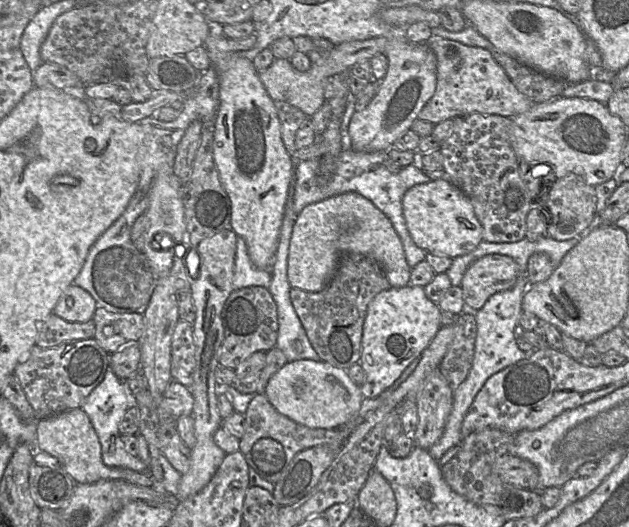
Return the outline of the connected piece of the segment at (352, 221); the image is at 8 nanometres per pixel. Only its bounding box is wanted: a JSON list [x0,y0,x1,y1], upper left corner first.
[287,192,411,292]

